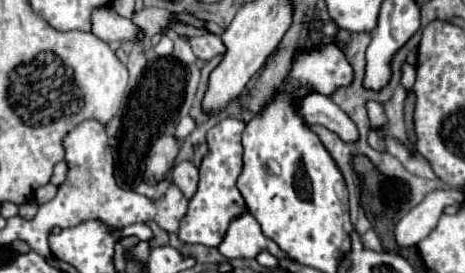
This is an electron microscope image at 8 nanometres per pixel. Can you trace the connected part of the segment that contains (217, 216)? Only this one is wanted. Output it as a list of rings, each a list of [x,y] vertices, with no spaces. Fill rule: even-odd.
[[[226,117],[206,133],[208,153],[200,165],[200,181],[196,193],[188,199],[188,211],[180,221],[178,239],[184,243],[200,243],[206,247],[218,247],[224,239],[228,225],[246,213],[246,203],[236,187],[236,179],[242,171],[242,145],[240,135],[246,123],[234,117]]]

